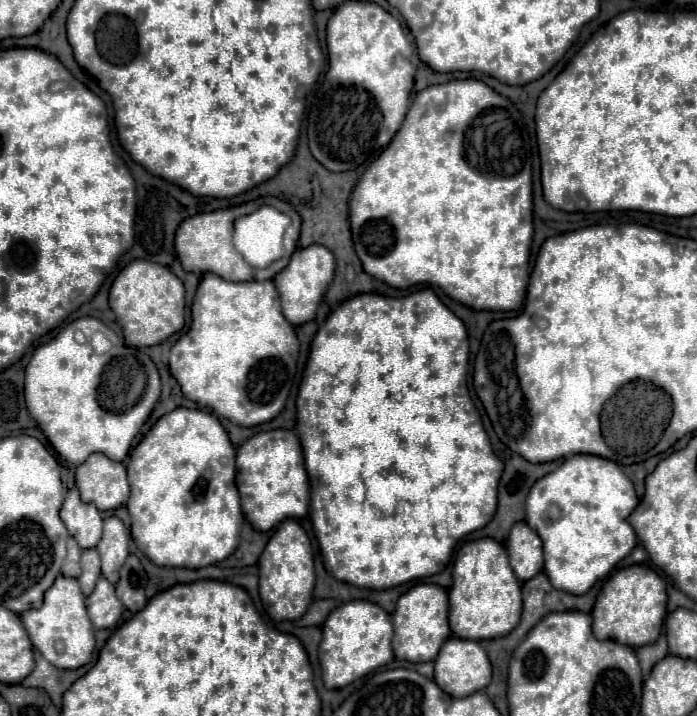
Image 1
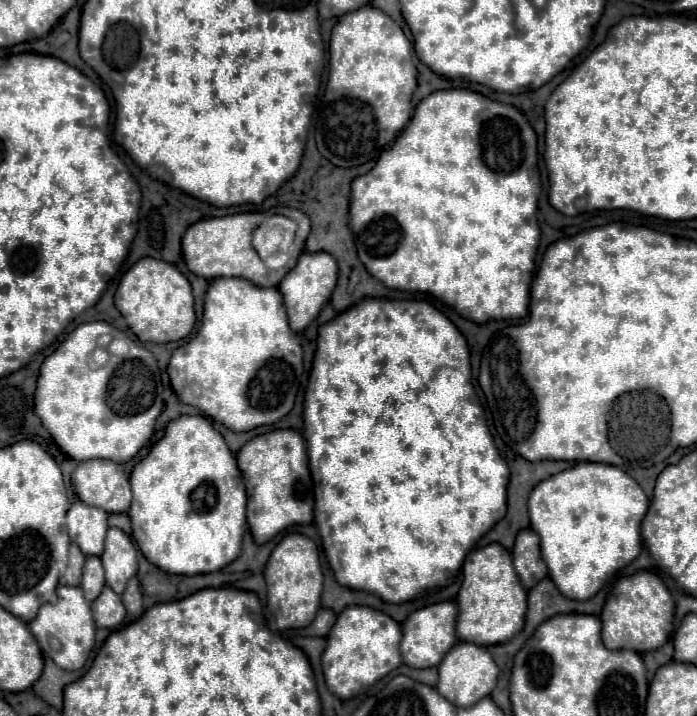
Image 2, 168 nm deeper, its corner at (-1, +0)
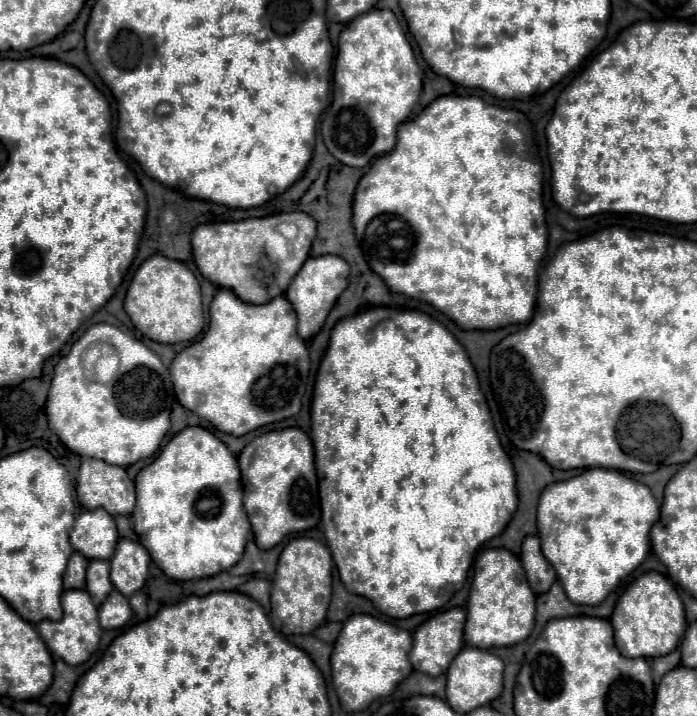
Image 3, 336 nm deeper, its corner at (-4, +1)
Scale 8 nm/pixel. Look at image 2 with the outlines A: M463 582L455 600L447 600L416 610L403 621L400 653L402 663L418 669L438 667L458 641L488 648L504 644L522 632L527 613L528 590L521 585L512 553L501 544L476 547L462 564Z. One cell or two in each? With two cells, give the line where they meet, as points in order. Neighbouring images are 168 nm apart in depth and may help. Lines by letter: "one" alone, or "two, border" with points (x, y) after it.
A: two, border (455, 600), (454, 602), (457, 606), (455, 636), (458, 640)

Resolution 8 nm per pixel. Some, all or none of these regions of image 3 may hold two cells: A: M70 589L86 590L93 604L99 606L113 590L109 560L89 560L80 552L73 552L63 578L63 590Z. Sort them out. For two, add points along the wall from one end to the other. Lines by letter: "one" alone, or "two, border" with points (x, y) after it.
A: two, border (89, 560), (85, 569), (85, 589)

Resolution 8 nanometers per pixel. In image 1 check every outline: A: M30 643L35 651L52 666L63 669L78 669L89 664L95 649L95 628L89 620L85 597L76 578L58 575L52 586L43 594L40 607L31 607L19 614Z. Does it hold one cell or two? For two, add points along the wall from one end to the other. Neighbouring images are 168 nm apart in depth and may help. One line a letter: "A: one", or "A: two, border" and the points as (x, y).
A: one

